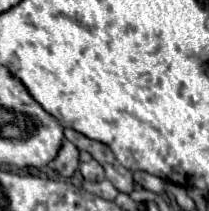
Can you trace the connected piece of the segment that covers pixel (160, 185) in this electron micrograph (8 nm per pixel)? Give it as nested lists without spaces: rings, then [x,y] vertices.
[[[136,171],[136,173],[134,173],[134,181],[136,181],[138,185],[142,185],[144,189],[154,191],[154,193],[164,193],[164,187],[166,187],[160,177],[150,175],[150,173],[146,173],[146,171]]]

